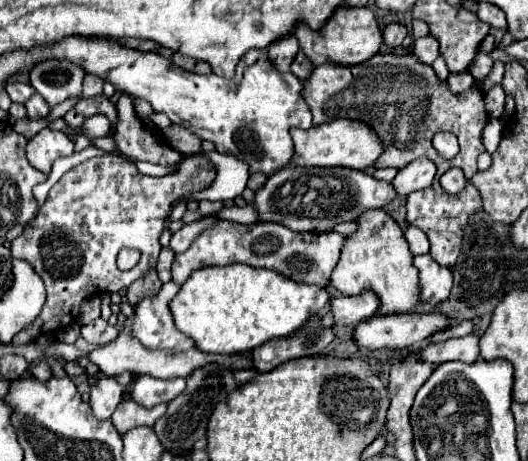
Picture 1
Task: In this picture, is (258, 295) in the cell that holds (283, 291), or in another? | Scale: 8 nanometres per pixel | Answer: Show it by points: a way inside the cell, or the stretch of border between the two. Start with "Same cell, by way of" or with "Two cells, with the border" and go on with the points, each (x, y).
Same cell, by way of (270, 295)

